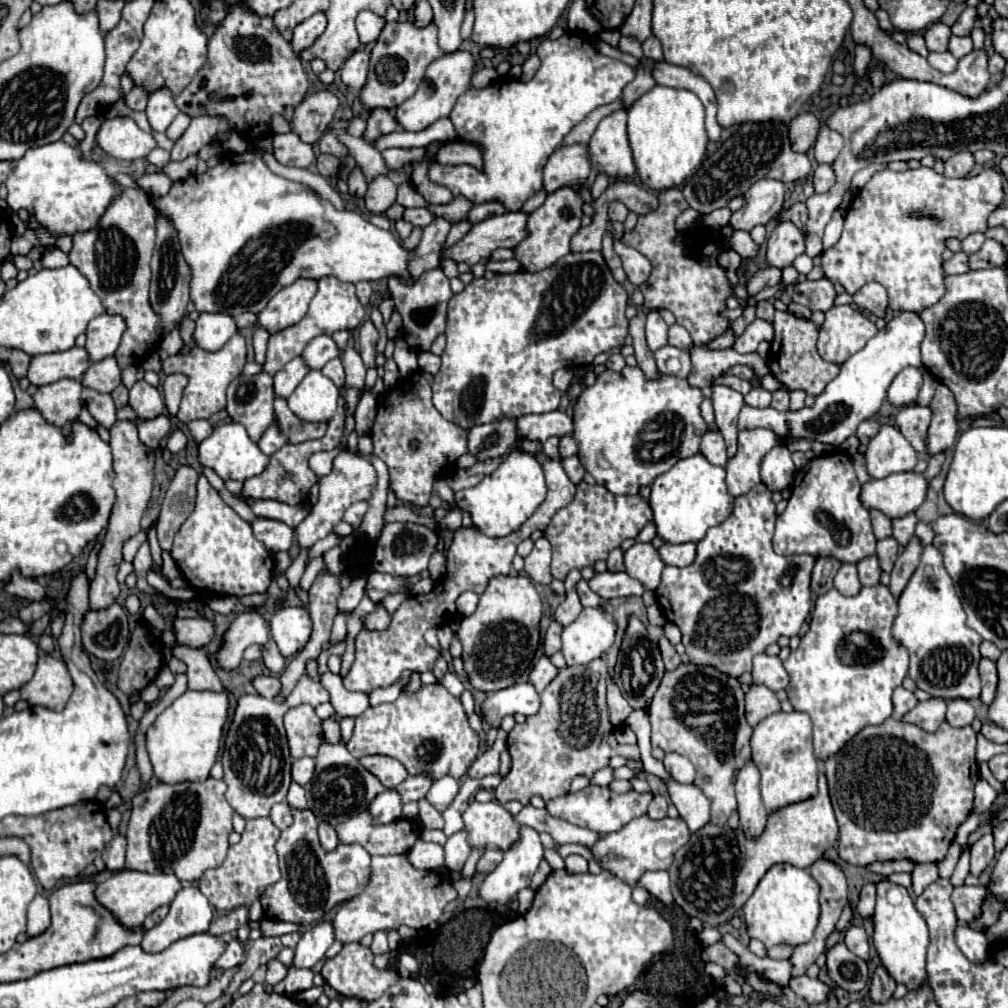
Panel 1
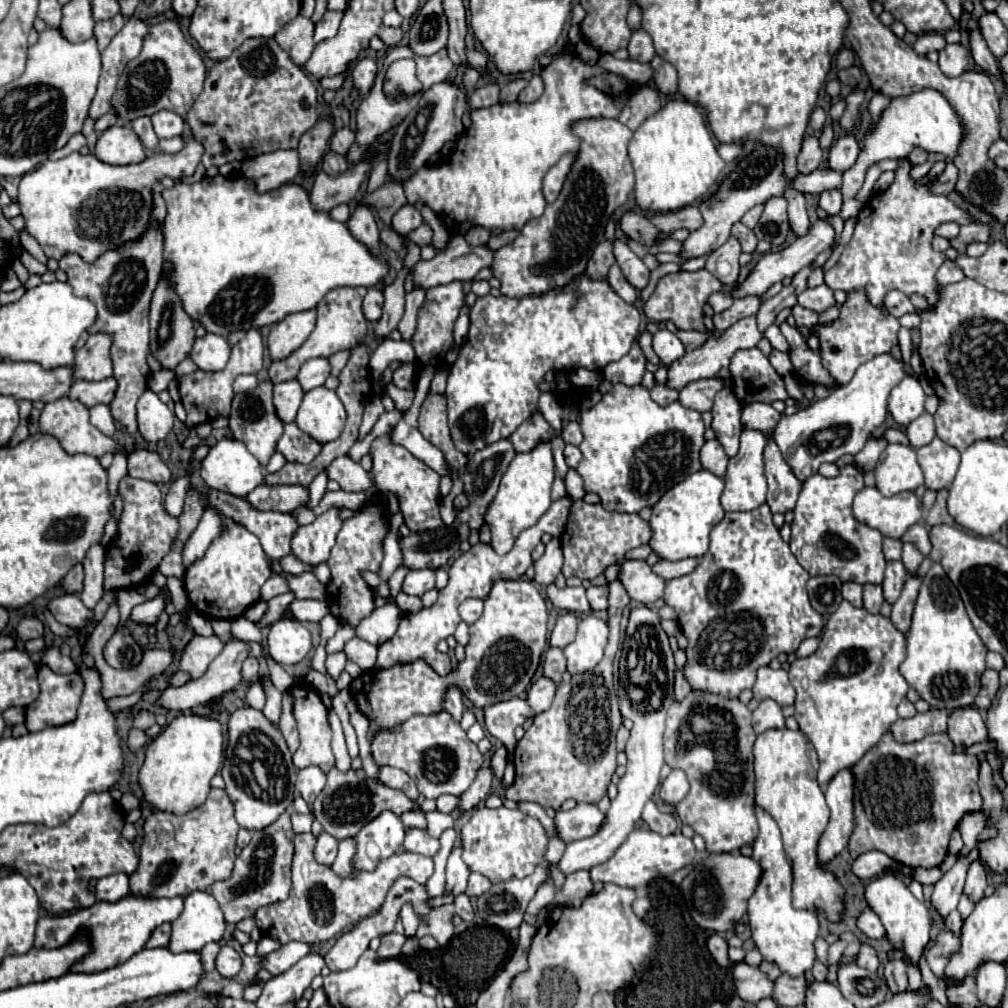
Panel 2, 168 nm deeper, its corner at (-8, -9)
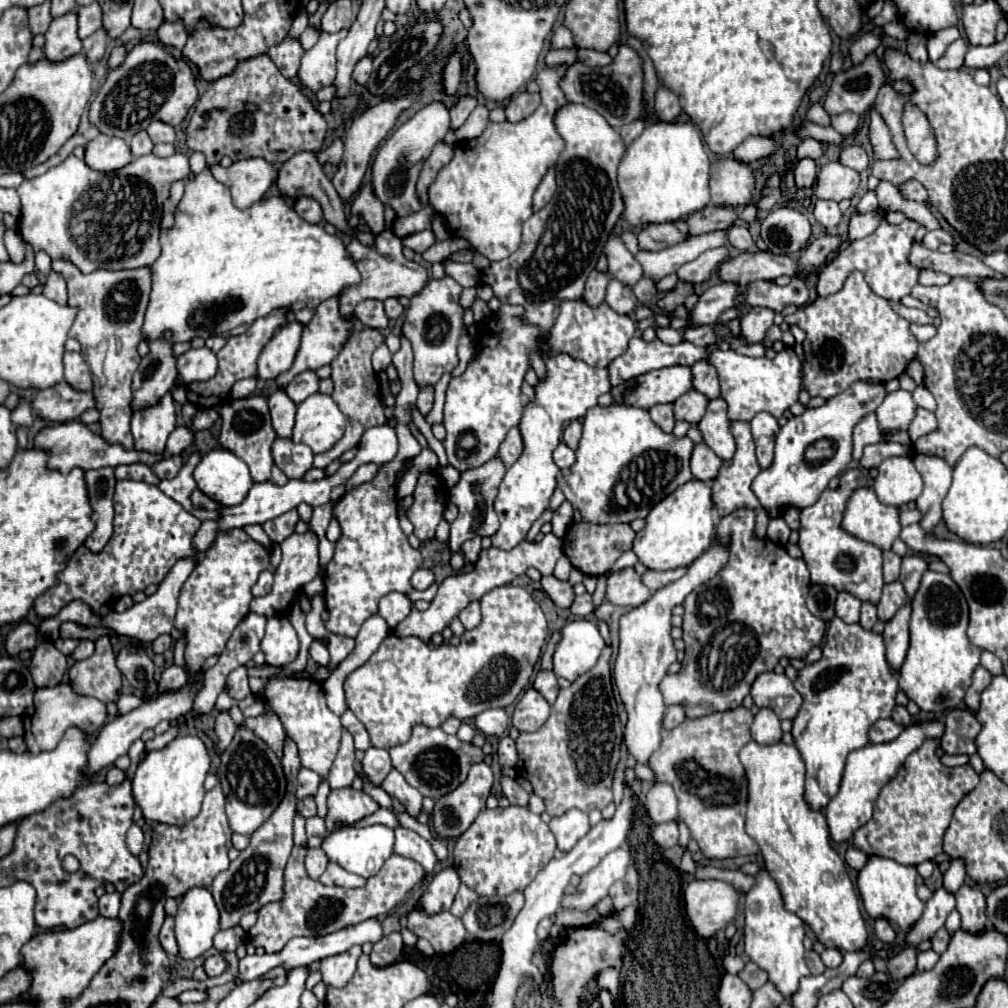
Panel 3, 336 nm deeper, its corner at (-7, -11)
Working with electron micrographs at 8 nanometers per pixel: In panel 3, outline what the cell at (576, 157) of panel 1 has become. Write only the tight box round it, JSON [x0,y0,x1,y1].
[533,168,557,210]

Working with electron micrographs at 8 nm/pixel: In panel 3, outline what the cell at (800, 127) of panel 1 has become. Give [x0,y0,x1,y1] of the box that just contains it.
[795,158,817,188]

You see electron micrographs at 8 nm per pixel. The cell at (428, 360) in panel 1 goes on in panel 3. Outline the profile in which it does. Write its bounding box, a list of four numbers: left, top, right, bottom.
[417,386,433,416]

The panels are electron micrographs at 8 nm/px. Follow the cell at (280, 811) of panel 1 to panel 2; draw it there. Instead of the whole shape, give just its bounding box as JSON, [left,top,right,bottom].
[292,808,314,832]

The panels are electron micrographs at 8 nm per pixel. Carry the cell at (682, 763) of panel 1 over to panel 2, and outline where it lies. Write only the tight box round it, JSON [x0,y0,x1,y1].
[658,770,688,804]

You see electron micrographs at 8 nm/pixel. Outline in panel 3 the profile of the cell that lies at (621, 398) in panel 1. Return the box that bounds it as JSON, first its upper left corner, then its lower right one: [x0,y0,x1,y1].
[557,402,693,524]

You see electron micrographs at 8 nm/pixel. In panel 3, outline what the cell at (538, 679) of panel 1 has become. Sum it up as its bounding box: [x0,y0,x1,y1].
[511,688,549,732]

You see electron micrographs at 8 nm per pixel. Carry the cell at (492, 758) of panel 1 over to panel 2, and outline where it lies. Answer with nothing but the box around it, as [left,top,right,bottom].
[458,768,494,812]

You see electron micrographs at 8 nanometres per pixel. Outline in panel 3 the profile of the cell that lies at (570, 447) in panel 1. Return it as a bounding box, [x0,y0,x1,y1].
[553,444,575,470]

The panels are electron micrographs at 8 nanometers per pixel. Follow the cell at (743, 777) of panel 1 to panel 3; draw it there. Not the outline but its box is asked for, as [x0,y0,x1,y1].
[745,868,811,998]

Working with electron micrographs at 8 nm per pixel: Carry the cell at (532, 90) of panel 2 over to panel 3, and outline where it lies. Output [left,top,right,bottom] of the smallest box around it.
[505,92,539,122]

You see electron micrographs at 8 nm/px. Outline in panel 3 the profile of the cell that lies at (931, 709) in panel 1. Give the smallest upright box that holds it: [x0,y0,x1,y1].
[869,718,905,744]

